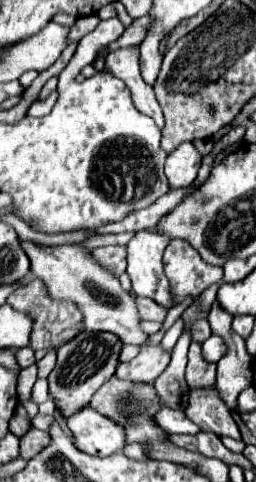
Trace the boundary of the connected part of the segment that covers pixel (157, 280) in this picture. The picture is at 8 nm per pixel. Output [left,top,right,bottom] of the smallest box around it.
[126,231,172,307]

